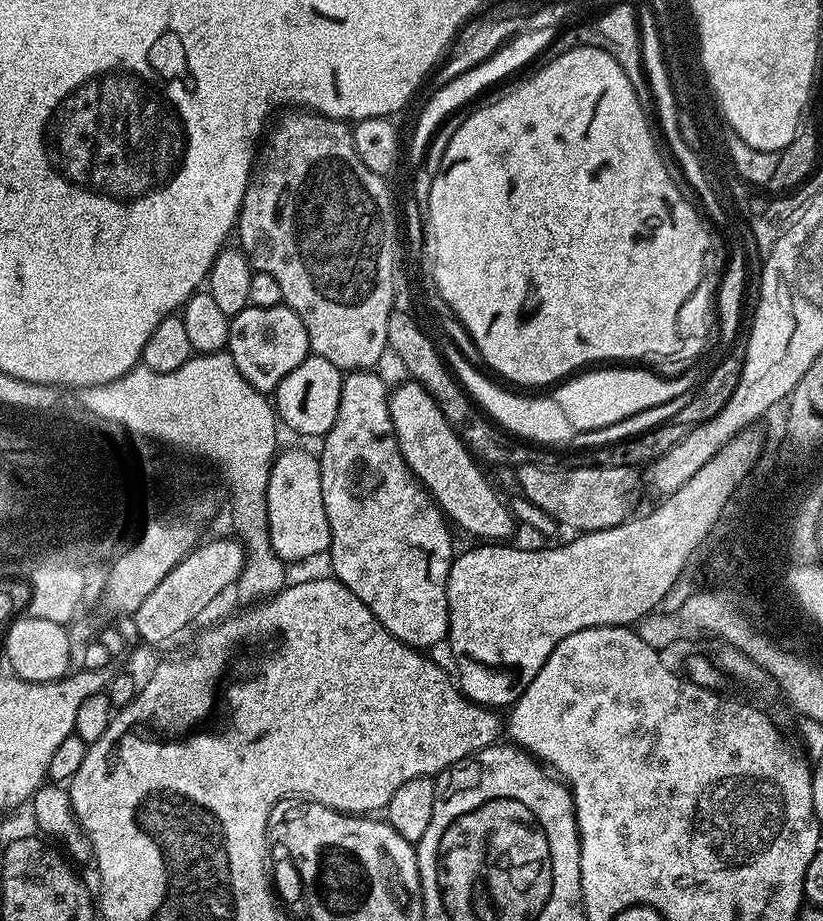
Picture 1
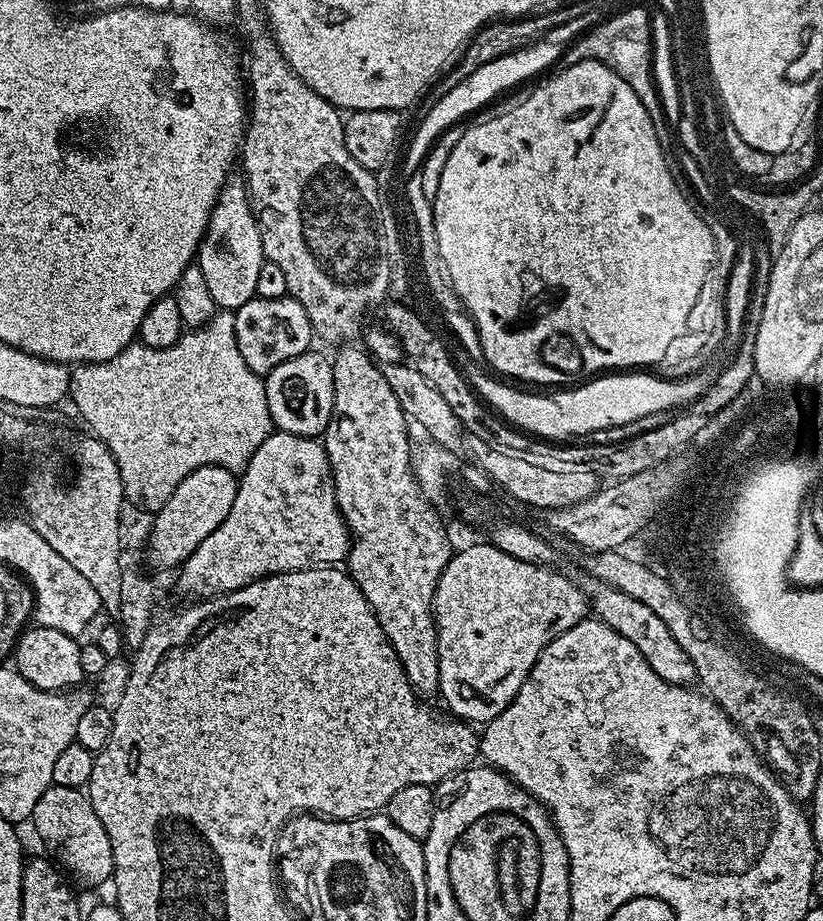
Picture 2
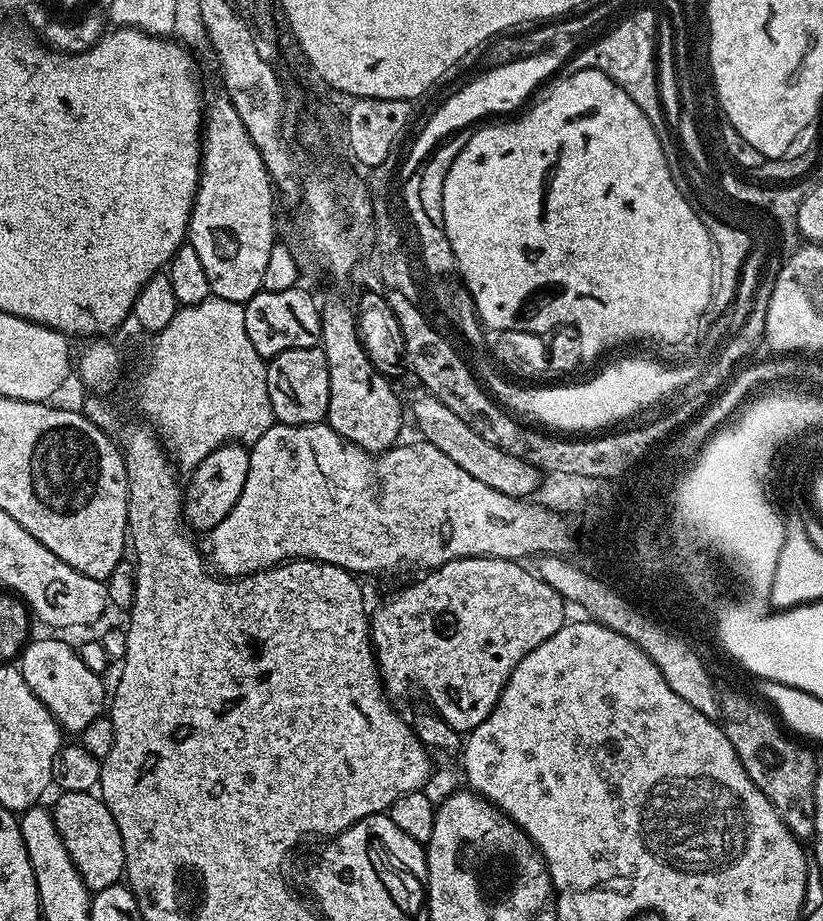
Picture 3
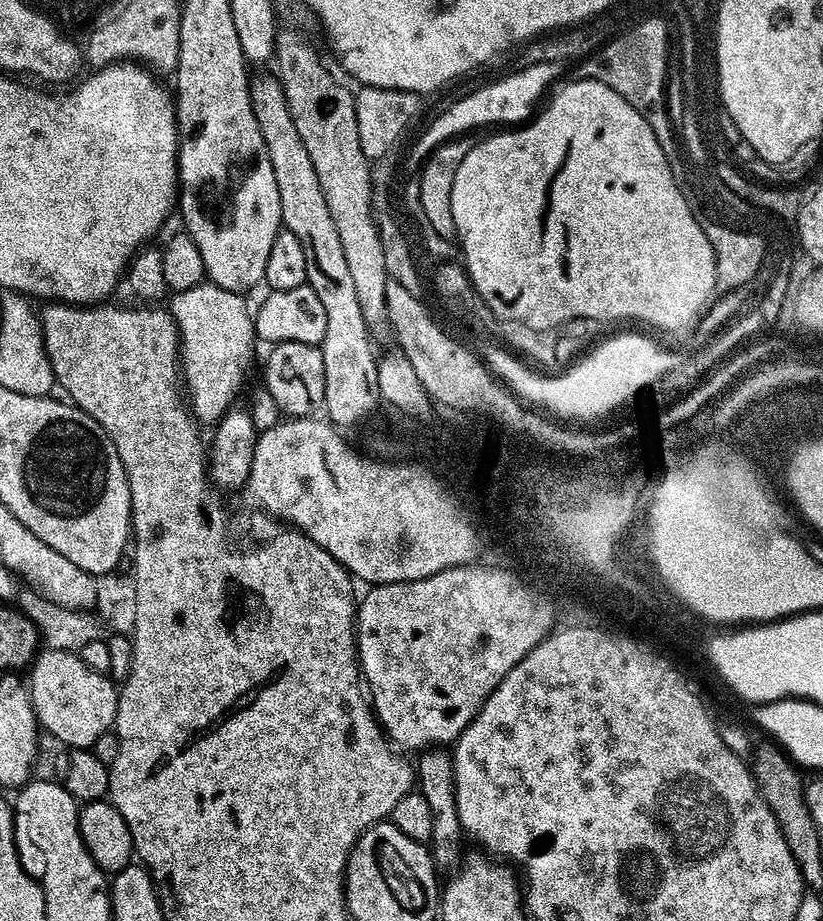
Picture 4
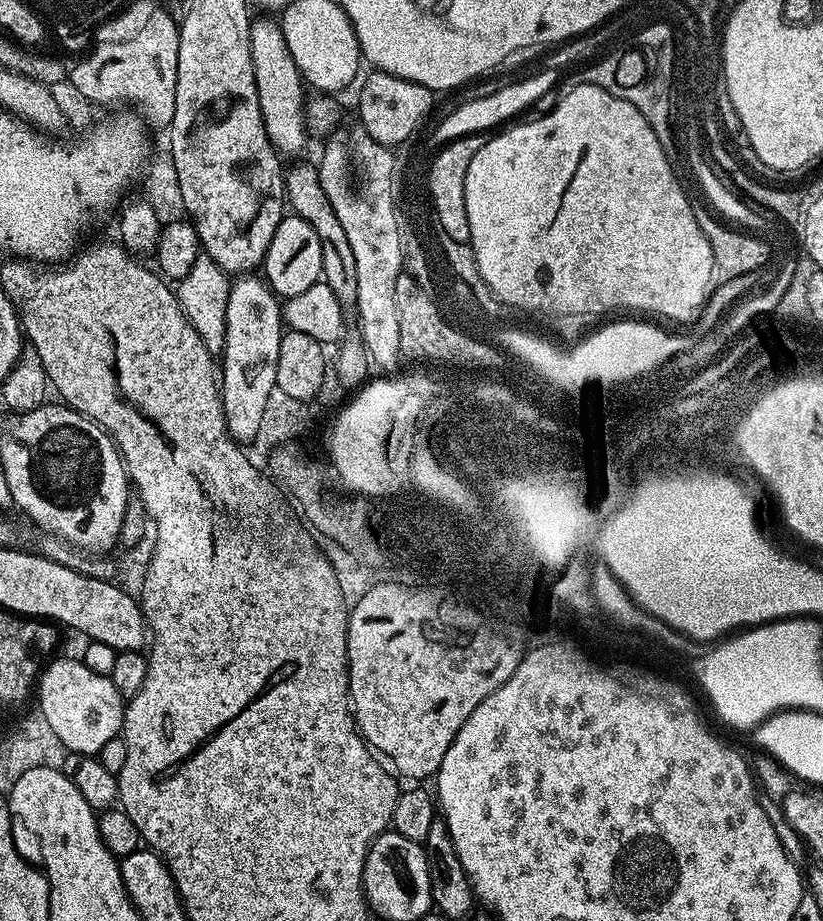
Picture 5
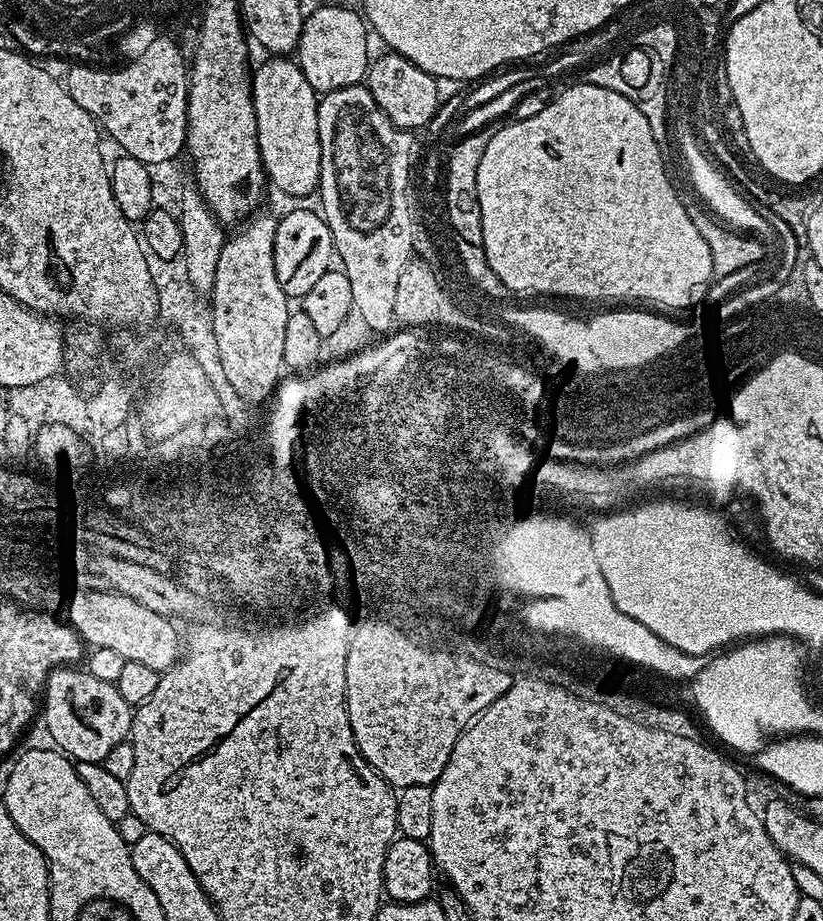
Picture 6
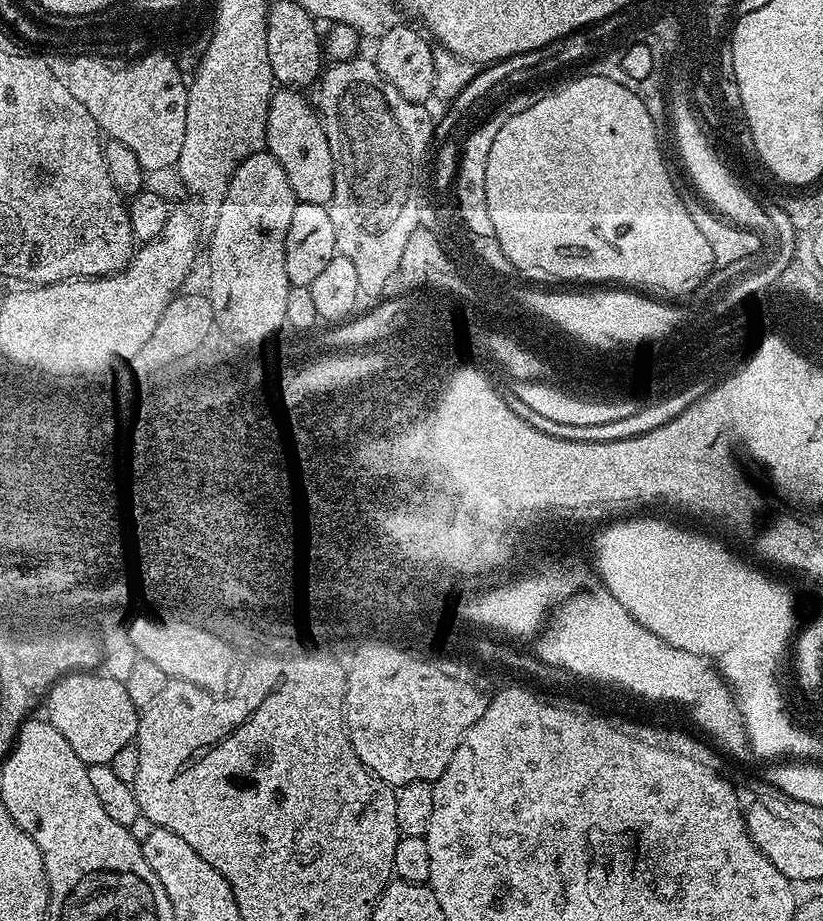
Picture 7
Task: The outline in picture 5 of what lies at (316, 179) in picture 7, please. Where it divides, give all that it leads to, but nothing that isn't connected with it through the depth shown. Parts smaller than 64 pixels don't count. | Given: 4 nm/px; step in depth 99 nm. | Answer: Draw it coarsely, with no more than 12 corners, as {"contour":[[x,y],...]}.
{"contour":[[253,19],[262,122],[281,157],[310,140],[305,81],[279,23]]}

